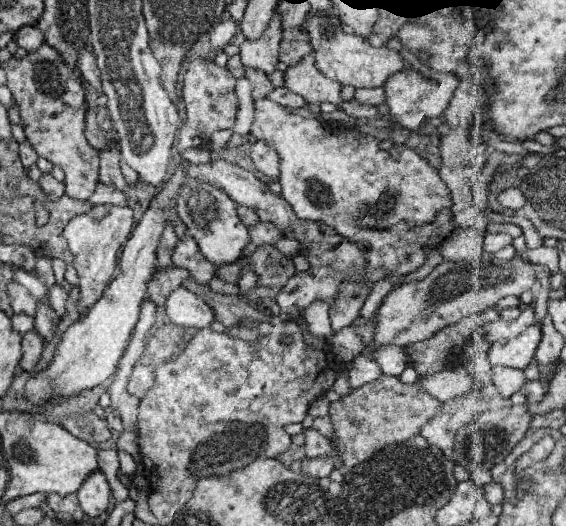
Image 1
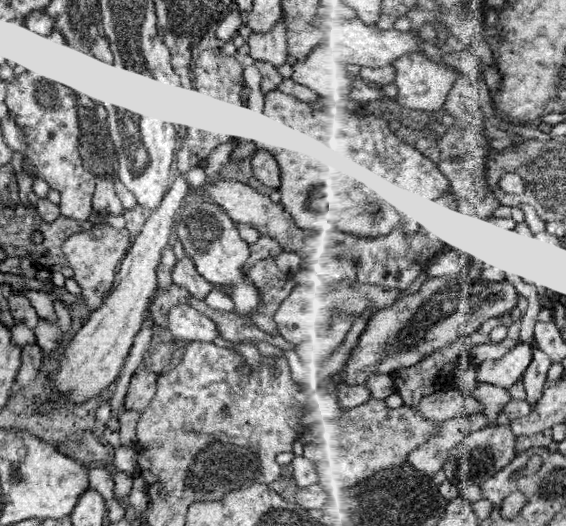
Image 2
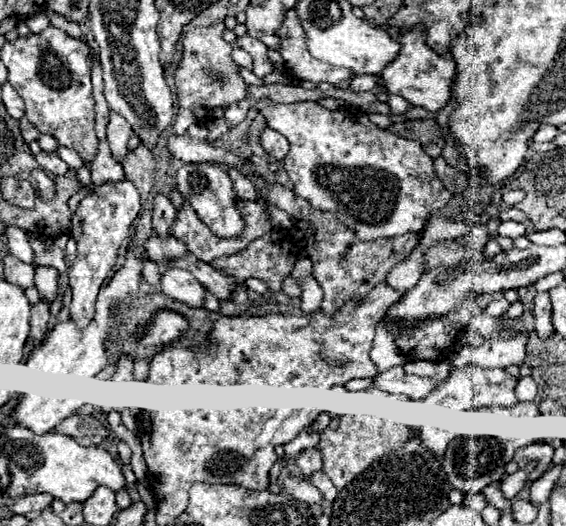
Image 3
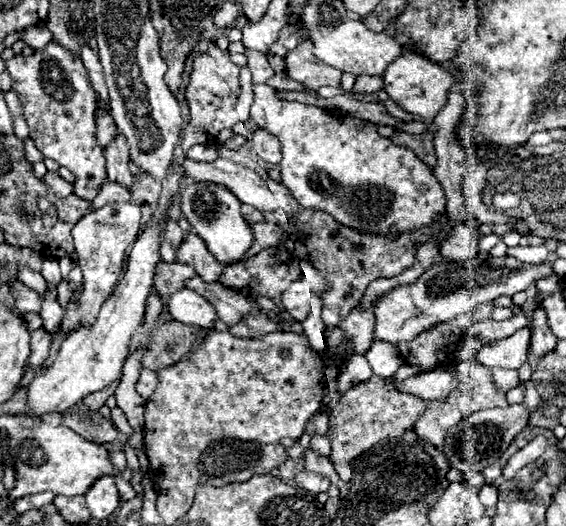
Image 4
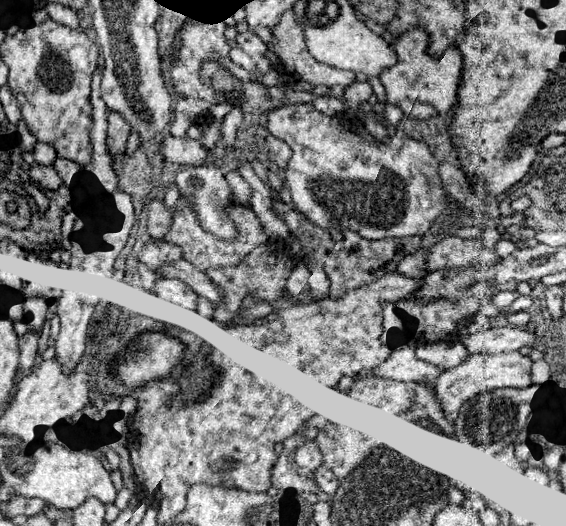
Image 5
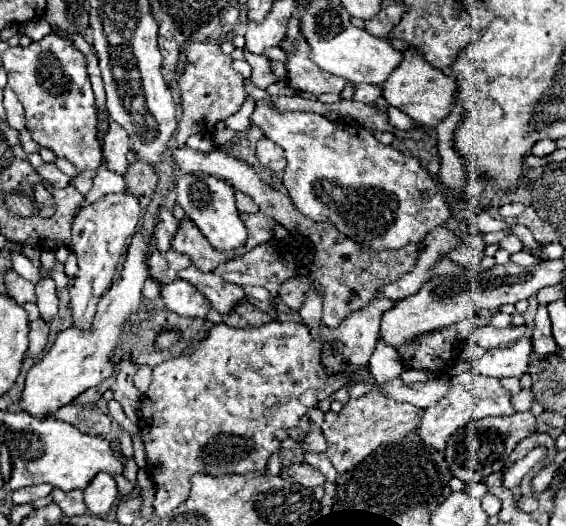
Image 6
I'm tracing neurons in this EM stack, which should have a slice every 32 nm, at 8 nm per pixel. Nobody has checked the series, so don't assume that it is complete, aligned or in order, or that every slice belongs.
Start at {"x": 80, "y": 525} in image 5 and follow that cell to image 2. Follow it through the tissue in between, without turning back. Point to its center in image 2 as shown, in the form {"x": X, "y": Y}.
{"x": 87, "y": 516}

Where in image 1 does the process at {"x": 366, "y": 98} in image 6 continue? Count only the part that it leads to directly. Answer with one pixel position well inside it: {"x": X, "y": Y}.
{"x": 366, "y": 97}

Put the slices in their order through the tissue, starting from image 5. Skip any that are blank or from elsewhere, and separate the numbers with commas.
5, 3, 6, 4, 1, 2

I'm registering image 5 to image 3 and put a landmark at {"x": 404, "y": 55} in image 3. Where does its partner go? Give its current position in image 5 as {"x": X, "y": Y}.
{"x": 402, "y": 62}

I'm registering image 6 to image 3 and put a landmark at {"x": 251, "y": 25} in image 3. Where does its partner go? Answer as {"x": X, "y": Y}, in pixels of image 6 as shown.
{"x": 251, "y": 35}

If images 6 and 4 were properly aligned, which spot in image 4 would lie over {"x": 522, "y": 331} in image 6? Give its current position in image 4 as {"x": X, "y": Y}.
{"x": 519, "y": 324}

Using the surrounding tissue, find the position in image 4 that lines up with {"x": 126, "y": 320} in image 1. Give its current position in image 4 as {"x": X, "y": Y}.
{"x": 133, "y": 320}

